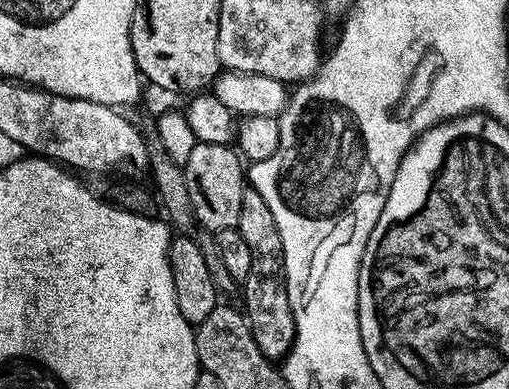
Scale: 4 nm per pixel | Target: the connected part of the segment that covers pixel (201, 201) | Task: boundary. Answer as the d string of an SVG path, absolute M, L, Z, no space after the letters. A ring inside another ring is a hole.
M197 142L190 152L189 159L183 164L186 188L190 192L190 204L196 213L196 220L204 229L210 231L230 230L238 227L238 212L242 212L242 192L246 185L246 166L241 155L231 145L206 144Z

